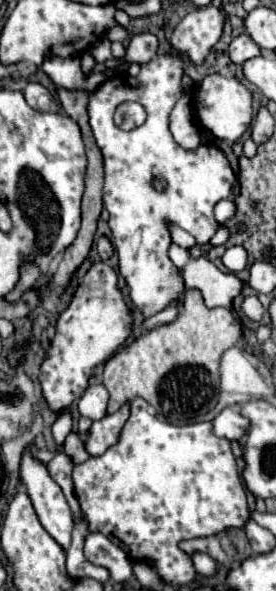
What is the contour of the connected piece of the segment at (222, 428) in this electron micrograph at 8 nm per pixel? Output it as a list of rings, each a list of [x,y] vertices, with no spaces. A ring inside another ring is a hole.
[[[225,408],[215,420],[213,420],[213,434],[227,440],[239,440],[249,426],[249,420],[243,418],[237,410]]]

